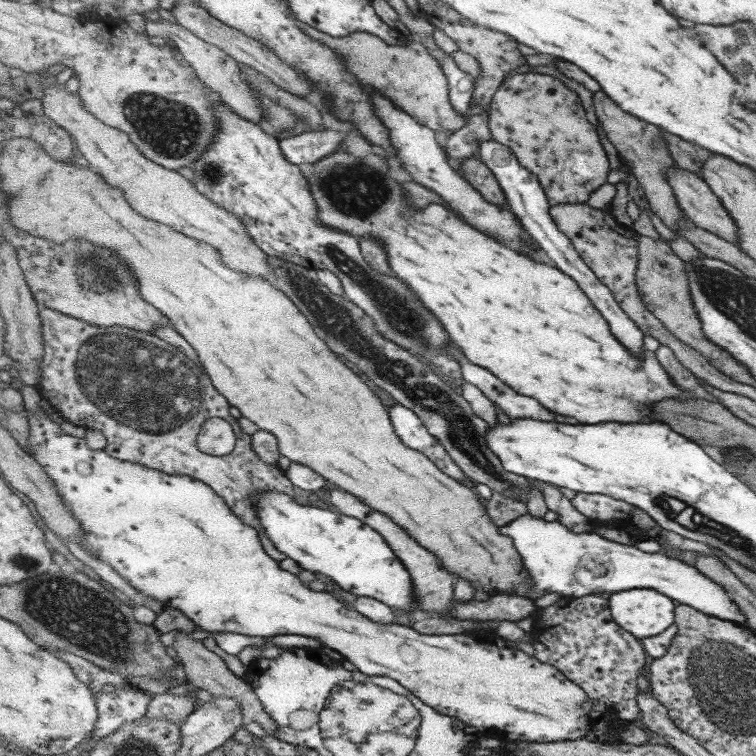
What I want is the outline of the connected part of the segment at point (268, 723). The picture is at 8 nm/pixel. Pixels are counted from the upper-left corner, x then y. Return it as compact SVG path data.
M183 632L178 634L172 652L177 656L179 662L183 665L187 680L194 686L213 693L214 696L230 696L234 698L242 708L243 724L253 724L257 722L267 735L274 735L280 732L280 726L273 720L273 717L264 709L264 704L257 696L257 686L250 685L244 681L244 677L237 677L229 671L225 660L207 650L201 641L195 641L191 638L192 632Z

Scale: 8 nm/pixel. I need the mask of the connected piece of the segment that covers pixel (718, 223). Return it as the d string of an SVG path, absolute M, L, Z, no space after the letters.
M671 167L668 183L672 185L680 207L696 226L737 246L738 234L733 218L704 178L681 167Z

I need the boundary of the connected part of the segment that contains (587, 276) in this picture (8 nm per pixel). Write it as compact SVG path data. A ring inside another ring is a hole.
M494 139L480 142L479 153L482 161L494 172L494 175L500 182L506 194L508 204L517 218L519 218L521 224L523 224L523 228L534 238L557 267L563 272L568 273L569 276L572 276L580 284L585 294L589 296L593 304L609 321L612 335L615 335L617 340L621 341L635 357L641 357L643 355L643 348L645 348L646 335L628 313L621 308L612 290L606 284L603 284L603 281L596 276L591 267L578 255L571 239L565 232L560 231L560 228L558 228L556 222L552 219L550 213L552 206L549 204L547 193L544 191L535 173L525 168L519 162L518 156L513 152L512 148Z

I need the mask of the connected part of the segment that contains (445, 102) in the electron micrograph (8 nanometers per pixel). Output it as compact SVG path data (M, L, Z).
M299 21L298 25L313 40L321 40L329 48L333 48L339 56L343 56L347 68L361 82L372 85L376 90L381 90L384 95L393 99L401 109L412 114L422 125L439 132L455 131L465 126L467 119L456 110L451 101L450 84L444 68L421 41L407 41L406 44L397 46L389 44L380 36L370 32L356 32L345 37L334 37L305 24L303 21Z

